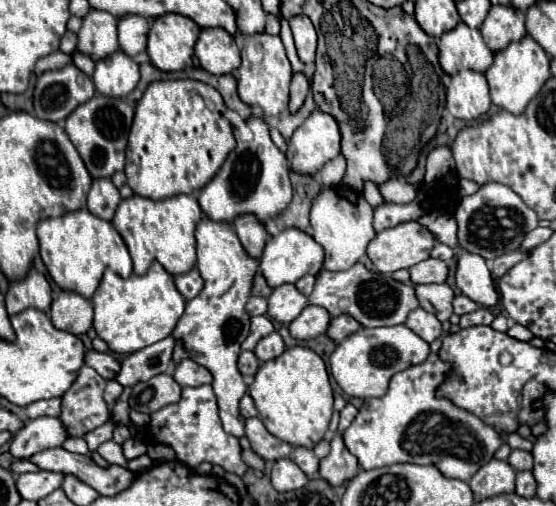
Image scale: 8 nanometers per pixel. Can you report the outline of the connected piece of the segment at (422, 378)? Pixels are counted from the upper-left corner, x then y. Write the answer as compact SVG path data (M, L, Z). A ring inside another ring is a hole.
M431 352L423 364L409 366L395 374L385 396L363 402L359 414L343 432L343 442L359 460L361 470L403 462L431 464L447 478L467 482L495 456L505 442L505 434L499 434L499 430L487 426L481 418L475 418L475 414L455 406L449 398L437 398L437 388L447 382L449 372L451 364Z

